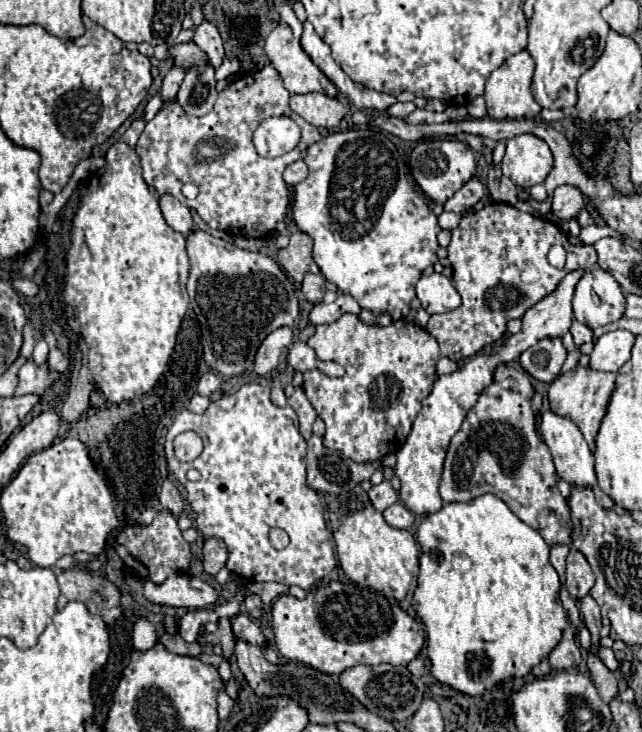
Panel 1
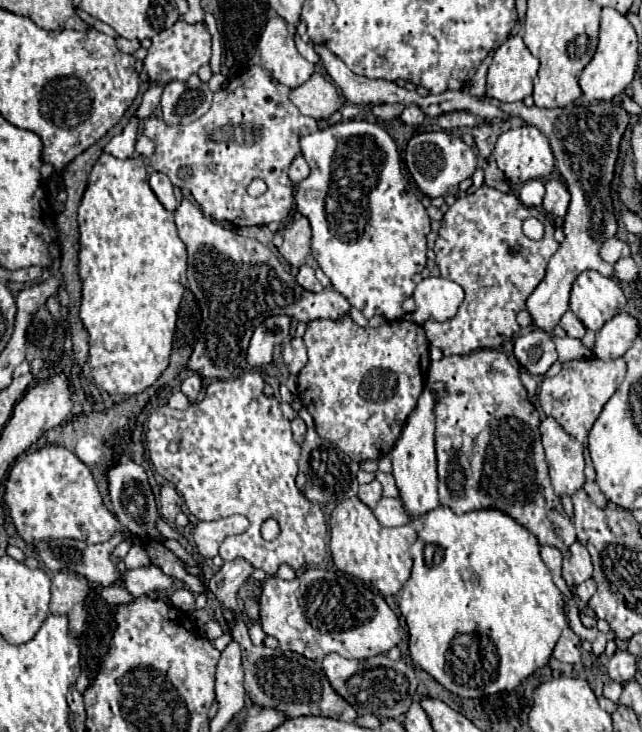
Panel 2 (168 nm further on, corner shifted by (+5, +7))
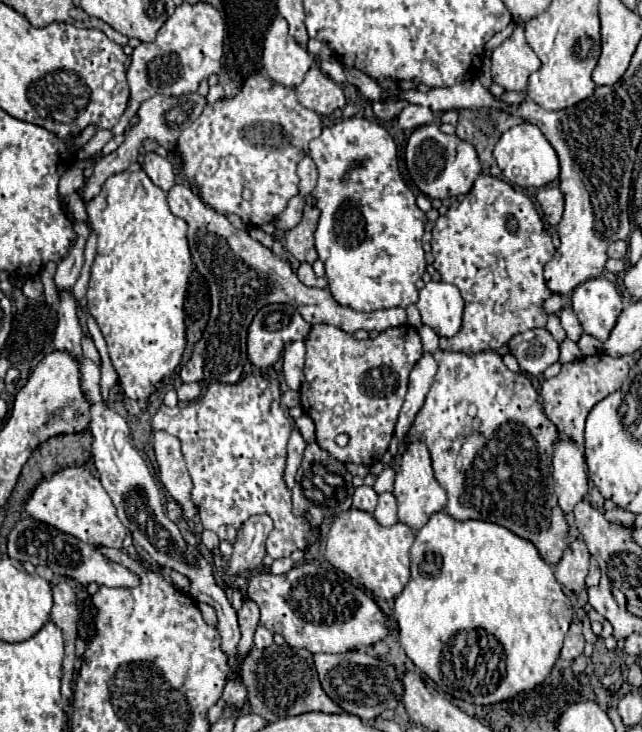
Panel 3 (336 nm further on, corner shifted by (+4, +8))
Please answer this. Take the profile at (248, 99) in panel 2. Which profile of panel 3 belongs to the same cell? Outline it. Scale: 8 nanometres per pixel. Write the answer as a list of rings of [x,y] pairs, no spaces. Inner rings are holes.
[[[262,74],[250,76],[236,98],[224,98],[204,108],[204,112],[180,134],[178,152],[182,156],[182,170],[186,178],[198,186],[206,204],[222,214],[238,214],[246,226],[262,226],[272,222],[286,206],[288,200],[298,194],[296,166],[308,154],[310,140],[322,132],[322,120],[314,110],[304,108],[294,90],[268,80]],[[242,190],[252,190],[252,202],[242,200]]]

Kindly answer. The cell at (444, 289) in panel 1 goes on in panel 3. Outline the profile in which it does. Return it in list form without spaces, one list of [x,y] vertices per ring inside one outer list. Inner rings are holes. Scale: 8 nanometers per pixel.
[[[428,282],[420,290],[416,308],[420,310],[422,324],[430,326],[438,336],[450,338],[458,334],[462,326],[464,300],[456,286],[446,282]]]

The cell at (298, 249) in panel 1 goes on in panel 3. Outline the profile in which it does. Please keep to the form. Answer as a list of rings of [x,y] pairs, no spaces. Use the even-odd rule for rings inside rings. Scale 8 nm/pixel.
[[[308,206],[304,210],[304,220],[286,232],[286,250],[296,256],[300,262],[313,264],[318,259],[318,254],[314,246],[314,232],[318,224],[320,212],[316,206]]]

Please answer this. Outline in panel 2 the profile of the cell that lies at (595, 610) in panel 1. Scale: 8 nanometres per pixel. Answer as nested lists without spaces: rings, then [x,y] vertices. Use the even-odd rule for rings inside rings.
[[[587,579],[587,581],[583,581],[581,585],[575,587],[575,595],[577,595],[581,601],[589,601],[589,599],[593,597],[593,593],[595,593],[595,583],[593,583],[593,579]]]

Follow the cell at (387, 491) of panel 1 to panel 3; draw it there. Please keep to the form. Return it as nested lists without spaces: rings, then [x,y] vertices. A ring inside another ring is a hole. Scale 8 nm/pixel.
[[[360,486],[356,488],[354,492],[354,498],[352,498],[352,508],[356,510],[364,510],[364,512],[374,512],[378,504],[378,494],[374,492],[374,488],[368,488],[368,486]]]

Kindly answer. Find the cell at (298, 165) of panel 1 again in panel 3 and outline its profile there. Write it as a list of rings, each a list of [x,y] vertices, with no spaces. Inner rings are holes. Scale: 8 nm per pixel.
[[[304,156],[302,162],[298,164],[298,178],[300,178],[300,194],[308,196],[314,190],[314,184],[318,180],[318,170],[310,156]]]

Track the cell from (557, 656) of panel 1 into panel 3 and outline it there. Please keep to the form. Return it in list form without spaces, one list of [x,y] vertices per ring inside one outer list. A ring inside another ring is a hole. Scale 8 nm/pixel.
[[[570,624],[570,630],[566,632],[566,640],[564,640],[564,648],[562,648],[562,652],[560,652],[560,658],[572,660],[572,658],[580,656],[582,650],[584,650],[582,626],[580,626],[580,624]]]

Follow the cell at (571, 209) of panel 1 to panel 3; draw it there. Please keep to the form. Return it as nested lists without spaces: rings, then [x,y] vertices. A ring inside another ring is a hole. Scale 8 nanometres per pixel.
[[[550,184],[550,186],[544,186],[536,200],[540,202],[540,208],[544,212],[544,218],[548,224],[556,226],[562,218],[562,212],[564,212],[564,196],[560,192],[560,188],[556,184]]]

